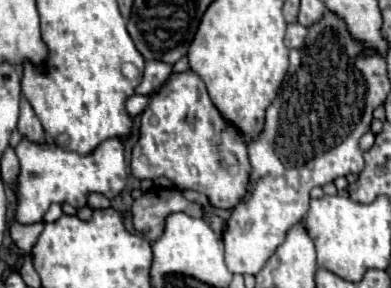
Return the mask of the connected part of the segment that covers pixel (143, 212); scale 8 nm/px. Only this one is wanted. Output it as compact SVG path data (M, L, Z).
M148 190L132 204L132 224L136 232L154 242L164 228L164 218L170 212L186 212L190 216L202 216L200 206L188 202L180 190Z

